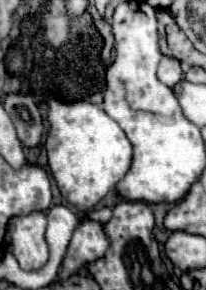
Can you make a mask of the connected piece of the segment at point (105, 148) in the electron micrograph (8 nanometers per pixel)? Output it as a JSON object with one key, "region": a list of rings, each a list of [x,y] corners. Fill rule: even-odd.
{"region":[[[56,96],[50,100],[46,120],[50,124],[46,134],[48,166],[62,198],[80,210],[92,208],[128,172],[132,144],[128,142],[124,130],[102,108],[88,100],[66,102]]]}

